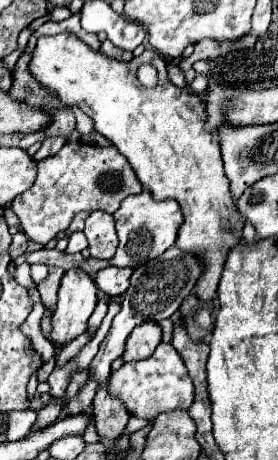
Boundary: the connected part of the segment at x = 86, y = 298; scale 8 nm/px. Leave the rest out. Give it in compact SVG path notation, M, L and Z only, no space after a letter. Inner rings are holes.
M79 267L65 271L59 285L59 301L51 317L49 341L63 347L87 329L87 319L97 305L97 287Z

